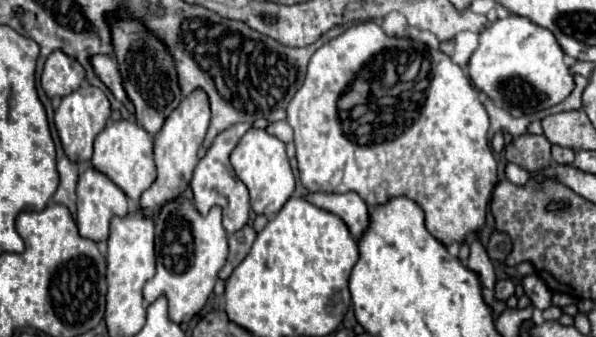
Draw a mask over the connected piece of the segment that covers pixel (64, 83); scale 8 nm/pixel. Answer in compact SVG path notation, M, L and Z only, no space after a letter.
M56 49L44 63L40 83L48 97L66 97L70 95L70 91L76 91L80 87L84 75L84 67L74 57L68 57L64 51Z

